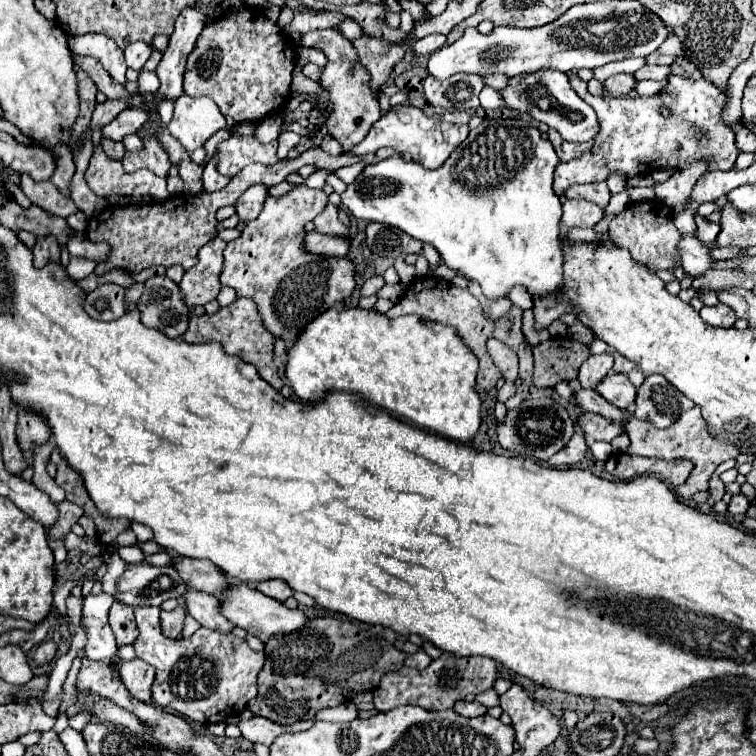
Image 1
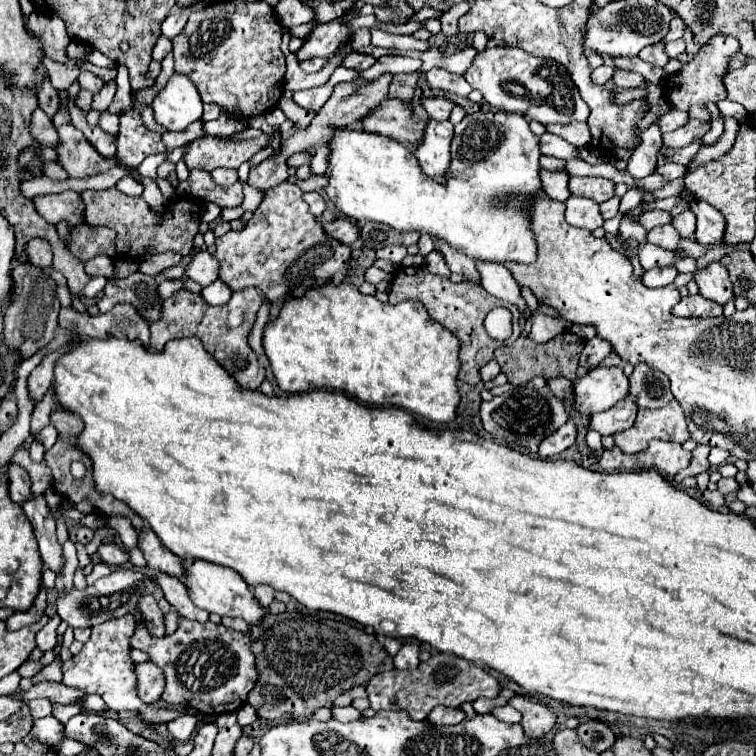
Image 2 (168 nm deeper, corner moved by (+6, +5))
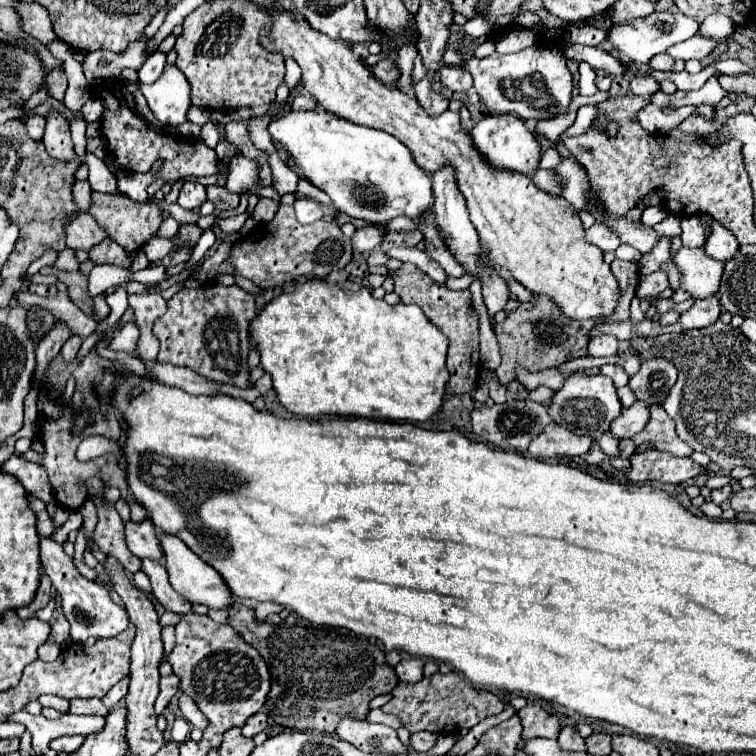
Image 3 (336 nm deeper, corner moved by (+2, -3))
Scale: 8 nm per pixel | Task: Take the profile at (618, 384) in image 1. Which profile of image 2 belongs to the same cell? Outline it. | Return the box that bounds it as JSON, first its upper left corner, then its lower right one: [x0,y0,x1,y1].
[575,367,629,413]

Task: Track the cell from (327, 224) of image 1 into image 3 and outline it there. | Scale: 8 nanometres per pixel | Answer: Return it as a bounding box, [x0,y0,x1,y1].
[293,197,323,225]

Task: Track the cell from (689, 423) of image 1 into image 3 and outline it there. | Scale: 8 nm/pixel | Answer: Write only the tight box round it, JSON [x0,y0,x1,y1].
[633,405,693,457]

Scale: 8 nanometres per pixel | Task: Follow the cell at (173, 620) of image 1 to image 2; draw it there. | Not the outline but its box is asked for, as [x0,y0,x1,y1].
[137,595,165,635]

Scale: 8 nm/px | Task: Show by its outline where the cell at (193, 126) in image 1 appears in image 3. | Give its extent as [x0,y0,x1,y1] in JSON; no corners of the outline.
[139,65,191,125]

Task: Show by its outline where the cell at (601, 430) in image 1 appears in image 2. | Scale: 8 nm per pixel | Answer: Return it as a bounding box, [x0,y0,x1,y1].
[589,397,637,435]

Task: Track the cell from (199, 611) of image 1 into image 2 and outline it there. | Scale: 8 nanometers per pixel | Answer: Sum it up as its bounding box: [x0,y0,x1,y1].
[157,575,209,623]

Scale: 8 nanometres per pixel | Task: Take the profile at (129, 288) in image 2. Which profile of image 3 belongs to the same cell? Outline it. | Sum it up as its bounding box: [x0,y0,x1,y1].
[39,265,93,315]

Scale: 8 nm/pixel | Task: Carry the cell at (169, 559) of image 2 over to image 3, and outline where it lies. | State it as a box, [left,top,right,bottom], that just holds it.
[125,519,163,563]

